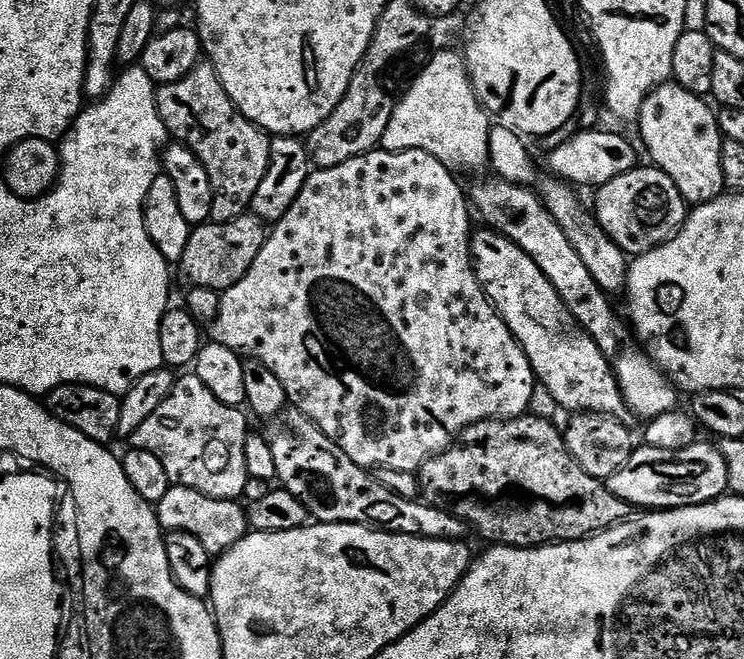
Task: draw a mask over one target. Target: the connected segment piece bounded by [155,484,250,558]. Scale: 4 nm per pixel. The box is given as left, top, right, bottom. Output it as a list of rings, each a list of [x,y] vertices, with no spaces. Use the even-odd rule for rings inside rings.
[[[177,484],[168,489],[166,498],[155,505],[156,516],[160,519],[160,527],[168,532],[185,532],[194,534],[202,546],[206,546],[213,558],[218,558],[230,546],[234,546],[247,536],[250,529],[248,526],[248,513],[243,503],[235,500],[223,500],[222,498],[210,498],[193,488],[187,488]]]

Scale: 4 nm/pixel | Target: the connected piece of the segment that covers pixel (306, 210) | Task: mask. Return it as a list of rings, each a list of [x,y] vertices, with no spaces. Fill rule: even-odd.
[[[407,148],[404,152],[373,150],[364,156],[350,158],[350,162],[342,162],[342,166],[313,171],[290,210],[275,221],[268,241],[262,246],[258,258],[254,258],[250,270],[239,282],[223,289],[220,313],[210,324],[211,339],[215,343],[266,362],[266,366],[278,374],[278,382],[282,382],[288,395],[288,404],[303,416],[310,417],[359,468],[419,473],[420,467],[431,456],[439,456],[453,447],[454,440],[448,436],[455,432],[456,435],[463,433],[465,428],[480,420],[523,416],[531,409],[528,407],[536,388],[538,392],[535,370],[504,319],[488,300],[476,277],[476,269],[472,267],[472,241],[468,228],[470,200],[465,189],[463,192],[452,176],[455,176],[453,169],[438,162],[434,154],[426,154],[417,148]],[[320,392],[332,392],[332,413],[329,416],[320,412]]]

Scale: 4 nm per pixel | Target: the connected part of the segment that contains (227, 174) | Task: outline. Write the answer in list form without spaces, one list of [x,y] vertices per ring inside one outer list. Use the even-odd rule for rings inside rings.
[[[208,62],[197,64],[178,82],[159,85],[156,101],[169,137],[186,145],[210,174],[214,192],[211,223],[228,224],[245,215],[251,209],[254,194],[258,194],[258,186],[262,186],[262,178],[266,178],[272,149],[269,133],[251,124],[236,109],[216,69]]]

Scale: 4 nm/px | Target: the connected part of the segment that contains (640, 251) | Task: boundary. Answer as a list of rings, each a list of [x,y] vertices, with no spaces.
[[[637,166],[610,182],[599,185],[594,215],[596,222],[625,254],[635,258],[645,256],[658,247],[658,230],[675,236],[684,225],[690,211],[678,186],[667,174],[655,166]]]

